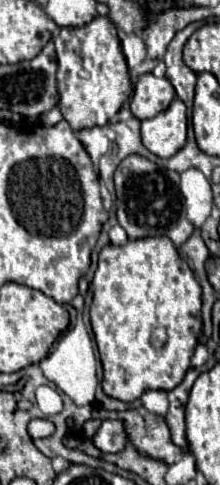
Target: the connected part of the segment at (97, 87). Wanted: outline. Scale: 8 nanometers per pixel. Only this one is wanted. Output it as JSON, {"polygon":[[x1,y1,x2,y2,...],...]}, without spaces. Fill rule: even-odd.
{"polygon":[[96,16,92,22,84,26,62,28,60,34,54,38,54,44,58,56,58,108,62,116,74,130,104,126,120,110,122,102,132,92,126,58,122,54,114,22,108,16],[76,50,80,50,80,54,76,54],[82,68,90,72,88,78,78,76]]}

